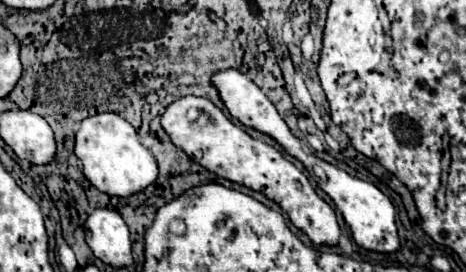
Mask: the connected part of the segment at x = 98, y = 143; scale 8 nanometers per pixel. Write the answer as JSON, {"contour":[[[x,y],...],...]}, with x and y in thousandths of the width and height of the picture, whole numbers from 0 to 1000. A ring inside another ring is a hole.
{"contour":[[[215,415],[172,445],[159,518],[159,570],[176,599],[180,651],[219,710],[275,724],[305,702],[339,651],[330,570],[305,540],[292,474],[249,415]]]}

